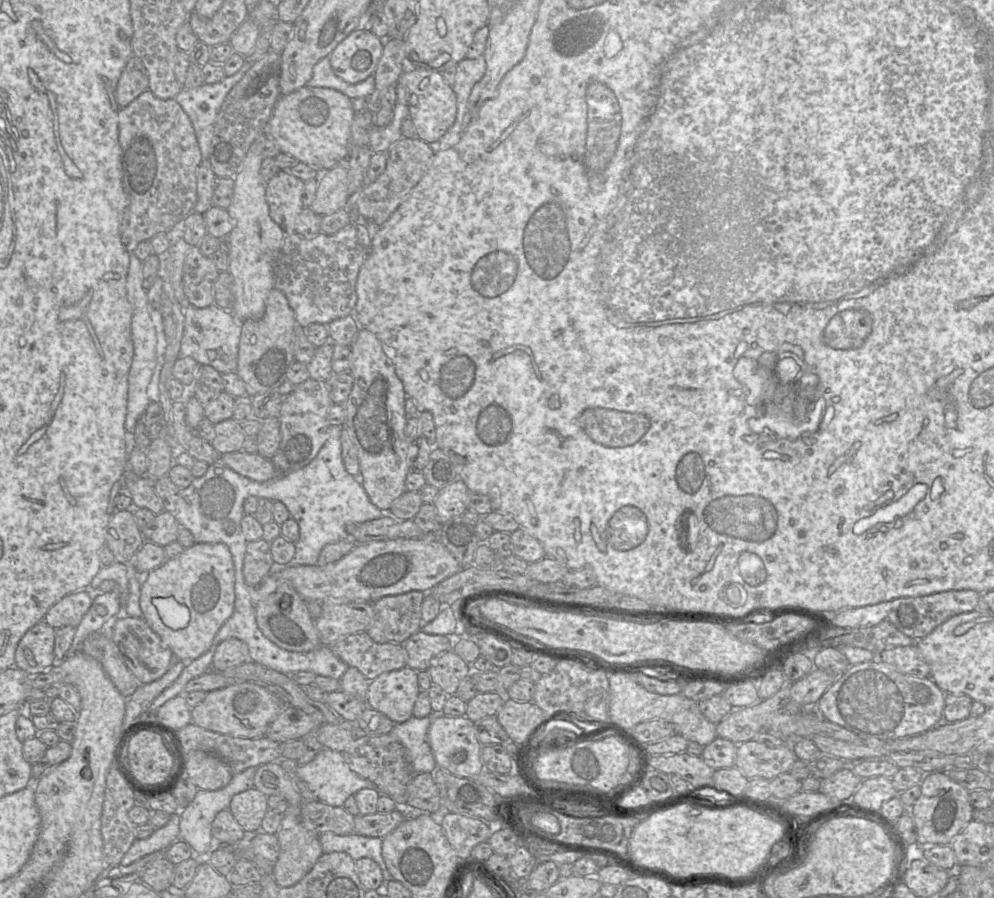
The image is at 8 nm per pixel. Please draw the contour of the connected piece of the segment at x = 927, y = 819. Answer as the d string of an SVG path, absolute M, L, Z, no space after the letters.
M944 771L924 776L920 783L921 794L910 809L920 847L941 844L950 845L955 836L972 820L974 808L970 804L969 791L951 780Z

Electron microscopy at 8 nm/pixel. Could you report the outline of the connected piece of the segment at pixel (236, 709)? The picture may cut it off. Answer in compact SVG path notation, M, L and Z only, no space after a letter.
M242 682L206 693L203 701L191 709L191 723L206 730L241 738L266 735L270 724L288 705L266 687L255 682Z

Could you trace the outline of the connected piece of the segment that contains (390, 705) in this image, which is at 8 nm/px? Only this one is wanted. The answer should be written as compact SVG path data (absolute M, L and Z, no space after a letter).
M408 666L384 672L369 683L366 703L395 723L413 716L413 708L420 692L418 672Z

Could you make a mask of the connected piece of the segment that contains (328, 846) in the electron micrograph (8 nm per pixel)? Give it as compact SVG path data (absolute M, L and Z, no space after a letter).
M324 832L318 835L323 853L345 852L354 860L371 858L381 868L385 881L393 879L386 867L382 855L382 838L368 837L356 833L337 835L333 832Z

